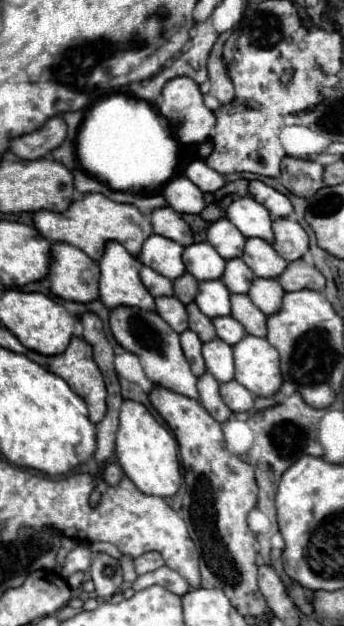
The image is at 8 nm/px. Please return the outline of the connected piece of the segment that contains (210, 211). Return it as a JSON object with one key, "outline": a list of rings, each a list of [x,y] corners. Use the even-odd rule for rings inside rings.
{"outline":[[[209,204],[199,216],[201,216],[203,220],[207,220],[207,222],[215,222],[215,220],[219,220],[219,218],[225,218],[227,212],[225,212],[225,208],[219,206],[219,204]]]}

